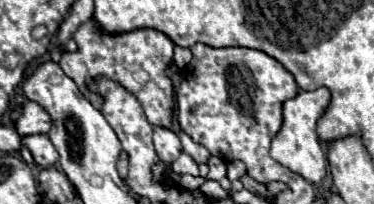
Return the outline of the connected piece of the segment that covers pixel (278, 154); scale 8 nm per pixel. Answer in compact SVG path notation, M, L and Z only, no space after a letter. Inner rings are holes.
M325 87L317 91L301 91L297 97L285 101L283 105L283 127L277 137L271 141L271 157L301 175L309 183L323 183L327 177L327 159L317 139L317 121L323 117L331 101L331 95Z

